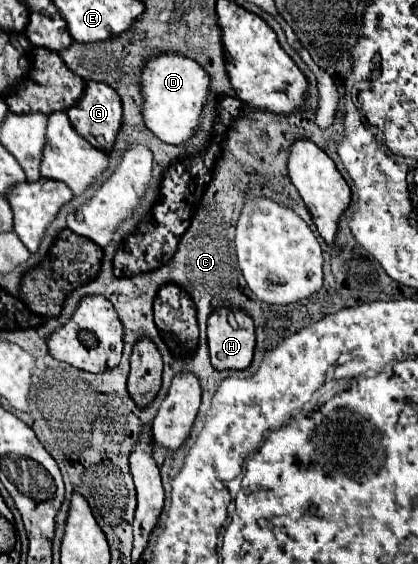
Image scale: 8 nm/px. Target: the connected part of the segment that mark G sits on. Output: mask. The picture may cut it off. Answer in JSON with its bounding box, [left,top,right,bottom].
[67,82,123,148]

